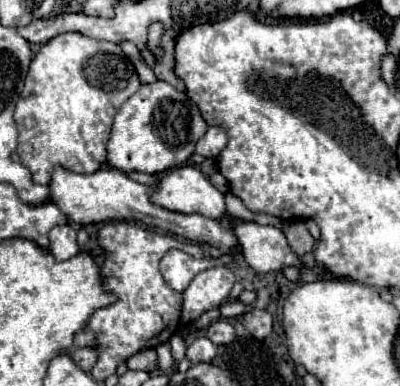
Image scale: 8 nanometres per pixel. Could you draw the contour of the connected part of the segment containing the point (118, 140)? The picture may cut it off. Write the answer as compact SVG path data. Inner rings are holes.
M162 80L142 84L140 90L122 104L114 118L112 134L106 144L106 164L126 174L162 174L170 168L182 166L194 154L194 146L204 136L206 128L206 120L186 92L176 90Z

